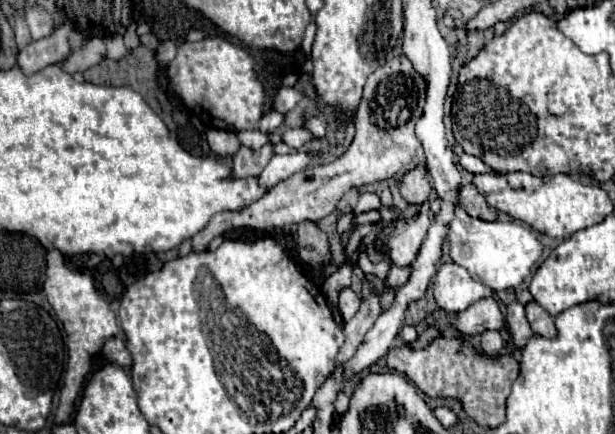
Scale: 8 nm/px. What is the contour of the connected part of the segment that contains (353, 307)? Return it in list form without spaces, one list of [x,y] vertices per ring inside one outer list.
[[[345,287],[339,291],[339,311],[345,321],[349,321],[359,311],[359,305],[361,305],[361,299],[355,295],[351,287]]]

